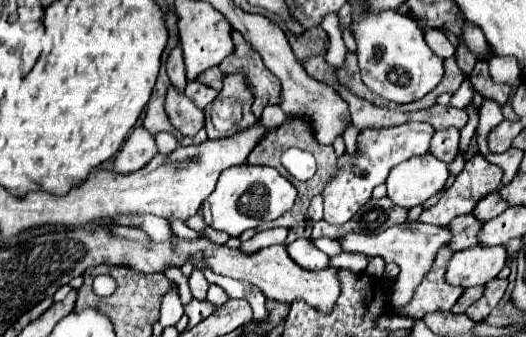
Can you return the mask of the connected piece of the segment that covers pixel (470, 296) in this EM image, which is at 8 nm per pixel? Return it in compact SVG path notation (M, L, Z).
M474 286L474 288L468 288L462 296L460 296L460 300L456 302L456 306L452 306L452 312L466 312L466 308L472 304L472 302L476 302L480 296L484 294L484 286Z

